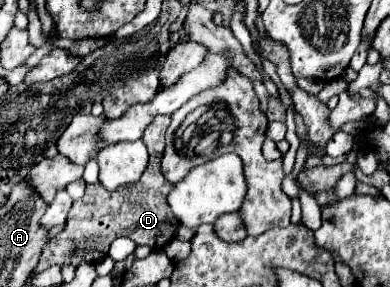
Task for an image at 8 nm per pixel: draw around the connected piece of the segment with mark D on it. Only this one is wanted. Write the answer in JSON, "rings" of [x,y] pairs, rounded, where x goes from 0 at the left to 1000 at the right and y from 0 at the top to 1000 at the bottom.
{"rings":[[[405,404],[374,446],[364,495],[379,516],[385,557],[354,634],[344,634],[333,648],[313,648],[287,669],[277,669],[256,634],[221,648],[215,683],[195,697],[195,711],[185,718],[185,732],[174,746],[169,794],[144,829],[118,843],[113,885],[103,906],[103,941],[128,934],[133,920],[200,927],[215,906],[251,913],[262,892],[277,885],[287,836],[303,822],[328,822],[349,854],[390,857],[395,871],[421,864],[441,836],[446,808],[456,801],[456,767],[446,767],[436,753],[436,718],[426,704],[426,676],[431,676],[431,662],[441,662],[441,641],[426,634],[426,620],[415,620],[415,599],[410,599],[410,551],[415,551],[415,523],[421,523],[421,460],[426,460],[431,432],[436,432],[436,404]]]}

